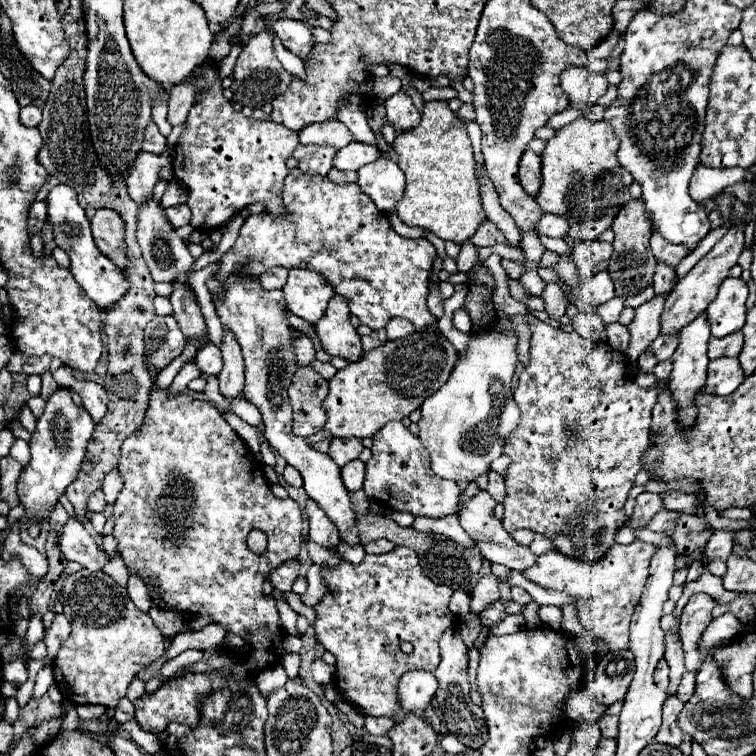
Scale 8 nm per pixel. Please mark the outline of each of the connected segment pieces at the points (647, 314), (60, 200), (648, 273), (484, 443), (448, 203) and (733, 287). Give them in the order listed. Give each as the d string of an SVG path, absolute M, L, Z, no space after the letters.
M655 296L649 304L643 304L639 310L635 310L635 318L627 326L631 332L631 342L629 342L629 348L625 350L625 356L631 366L635 366L637 356L659 336L663 302L665 300L661 300L661 296Z
M59 184L57 188L53 188L49 192L47 198L47 206L49 206L49 220L53 222L55 230L55 242L59 244L59 248L63 248L69 258L71 258L71 272L77 280L77 284L87 292L87 296L101 308L101 310L111 310L113 304L117 300L121 300L125 296L125 292L129 290L129 282L123 274L123 270L119 270L95 244L93 244L93 236L91 236L91 226L89 226L89 218L85 216L85 210L79 206L77 202L77 192L73 192L73 188Z
M631 198L613 220L611 230L615 232L615 242L613 242L613 258L609 264L609 274L615 284L617 296L625 300L653 284L653 274L655 274L655 264L657 264L653 252L649 250L649 236L653 230L653 222L649 214L645 212L643 198Z
M483 324L471 328L469 338L469 346L457 358L449 380L421 404L419 420L419 438L431 454L433 472L455 482L473 482L485 474L491 462L503 454L505 440L519 424L519 408L511 390L519 362L515 332Z
M427 102L421 112L421 124L409 132L403 132L395 138L393 144L397 152L397 164L405 172L405 194L401 202L397 204L397 216L407 226L421 226L431 230L441 240L451 240L455 244L461 244L469 240L477 228L487 220L479 192L477 192L477 180L473 180L473 150L471 140L467 136L465 124L447 108L447 102Z
M741 278L723 280L717 298L705 310L713 336L723 338L745 326L747 294L747 284Z

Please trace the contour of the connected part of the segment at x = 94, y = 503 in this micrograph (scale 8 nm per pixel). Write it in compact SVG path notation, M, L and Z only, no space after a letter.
M101 490L93 492L91 498L89 498L89 512L103 512L105 506L107 506L107 502L105 502L103 492L101 492Z

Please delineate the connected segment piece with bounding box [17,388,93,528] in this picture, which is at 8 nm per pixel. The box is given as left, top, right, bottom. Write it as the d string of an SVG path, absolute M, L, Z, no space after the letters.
M59 388L55 394L47 398L47 406L43 416L37 420L37 428L31 434L31 460L23 468L21 478L19 478L19 500L25 506L25 514L21 516L25 528L29 522L37 522L39 526L49 518L51 510L59 502L59 498L65 494L67 486L73 484L77 478L77 472L81 470L81 462L85 458L85 448L87 442L93 434L93 422L89 412L83 406L77 406L71 400L69 390Z

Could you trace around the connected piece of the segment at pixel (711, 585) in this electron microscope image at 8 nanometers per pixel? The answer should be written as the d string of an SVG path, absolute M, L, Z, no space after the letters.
M703 566L703 572L701 572L701 576L699 576L697 580L685 582L685 590L683 590L683 596L681 596L679 602L677 602L675 616L681 616L681 610L685 608L689 596L693 596L693 594L697 594L697 592L707 592L707 594L717 596L717 602L719 602L719 604L727 604L727 602L739 598L737 592L725 592L725 590L723 590L723 584L721 584L721 578L719 578L719 576L713 576L713 574L707 570L707 566Z

